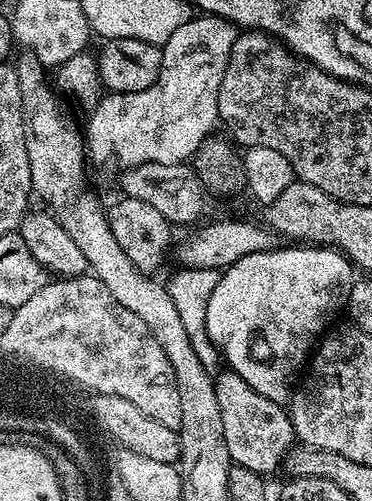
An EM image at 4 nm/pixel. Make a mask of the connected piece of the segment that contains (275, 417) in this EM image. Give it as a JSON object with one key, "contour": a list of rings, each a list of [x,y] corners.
{"contour":[[[225,369],[215,379],[215,397],[219,397],[219,413],[223,417],[223,441],[227,441],[227,453],[230,460],[238,467],[246,467],[255,473],[269,477],[276,467],[284,464],[286,455],[295,446],[293,426],[289,420],[288,410],[275,401],[267,401],[263,393],[255,393],[239,373]]]}

